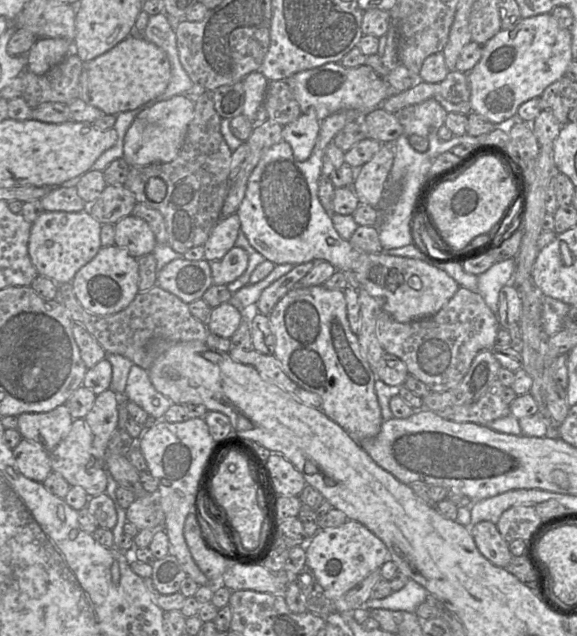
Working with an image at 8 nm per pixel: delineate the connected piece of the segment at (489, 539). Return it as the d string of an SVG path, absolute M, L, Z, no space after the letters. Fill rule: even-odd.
M482 521L469 527L480 553L497 567L506 568L512 560L509 543L499 533L496 524Z

